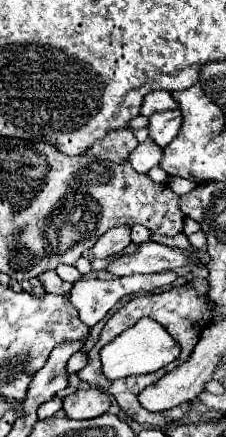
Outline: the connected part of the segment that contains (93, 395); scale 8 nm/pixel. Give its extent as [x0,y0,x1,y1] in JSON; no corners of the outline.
[64,387,110,419]

